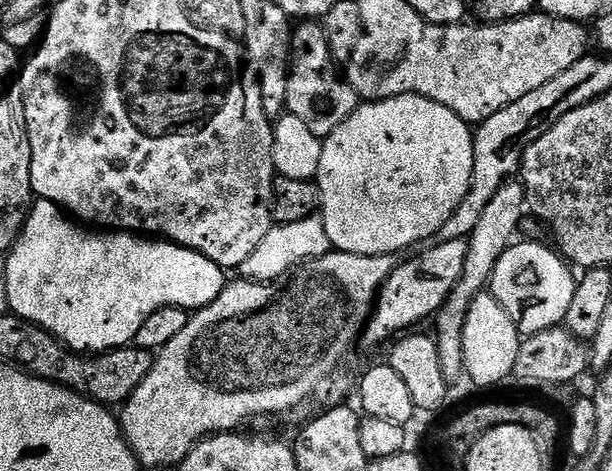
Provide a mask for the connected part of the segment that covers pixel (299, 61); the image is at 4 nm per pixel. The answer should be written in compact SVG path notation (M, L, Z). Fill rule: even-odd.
M309 19L298 25L301 26L298 29L296 26L291 33L291 64L285 107L295 115L295 119L303 119L303 123L307 123L317 137L324 139L352 115L358 107L359 98L333 60L324 24Z

